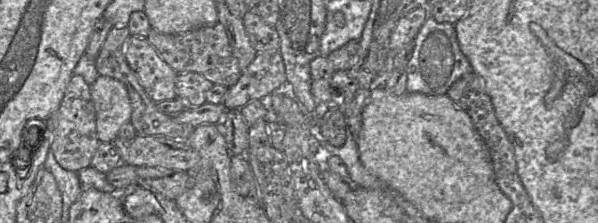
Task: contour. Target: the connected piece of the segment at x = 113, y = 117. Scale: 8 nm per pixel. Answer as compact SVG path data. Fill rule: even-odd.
M99 75L90 85L96 111L96 129L100 142L111 143L122 125L130 121L132 107L126 86L111 77Z

